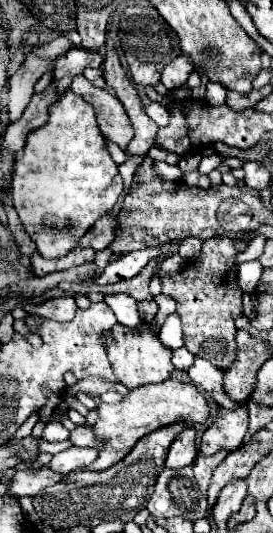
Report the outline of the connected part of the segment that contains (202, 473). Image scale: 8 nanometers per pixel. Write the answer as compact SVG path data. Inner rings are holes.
M217 451L215 455L199 455L193 469L195 469L195 479L199 483L199 489L203 489L203 495L207 495L207 487L209 487L209 481L211 481L211 473L213 469L227 457L225 451Z

